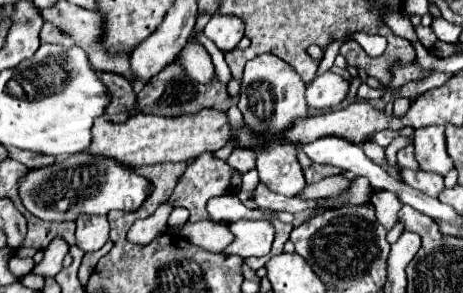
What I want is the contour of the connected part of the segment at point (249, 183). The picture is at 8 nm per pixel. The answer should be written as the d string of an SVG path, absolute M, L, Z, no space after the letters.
M252 169L252 171L248 171L248 173L242 175L242 189L240 189L238 197L240 197L248 207L256 207L256 203L250 201L250 195L252 195L252 191L256 189L258 181L260 181L260 179L258 179L258 171L256 171L256 169Z

